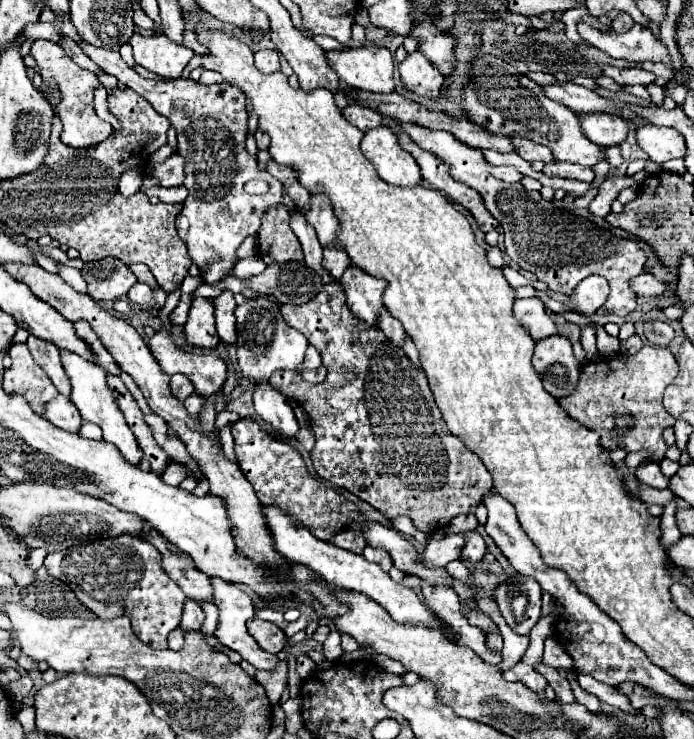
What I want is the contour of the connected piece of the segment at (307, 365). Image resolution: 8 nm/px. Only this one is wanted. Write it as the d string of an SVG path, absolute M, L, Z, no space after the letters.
M310 345L308 351L306 351L306 359L304 359L304 369L312 369L312 367L320 367L322 365L322 359L320 359L320 353Z

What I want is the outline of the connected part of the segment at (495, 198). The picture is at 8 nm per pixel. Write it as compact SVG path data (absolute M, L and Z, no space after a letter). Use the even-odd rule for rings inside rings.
M388 119L388 121L394 121L402 131L406 131L406 135L414 139L414 143L418 143L422 149L426 149L442 163L446 163L450 167L452 179L476 189L482 195L486 209L504 229L506 255L520 269L530 271L532 275L536 275L538 281L546 283L550 289L560 291L564 295L570 295L576 283L582 281L586 275L592 273L602 275L604 279L608 279L612 289L612 295L608 295L608 301L604 303L608 313L626 317L636 309L636 295L630 291L628 279L642 273L642 267L646 263L646 253L640 249L638 241L614 237L610 233L612 227L608 227L600 217L594 217L592 221L576 217L560 209L556 203L544 201L540 193L524 189L520 183L506 183L502 179L492 177L488 173L492 165L484 159L480 149L464 145L448 131L434 131L398 119ZM562 225L582 225L582 227L562 227Z

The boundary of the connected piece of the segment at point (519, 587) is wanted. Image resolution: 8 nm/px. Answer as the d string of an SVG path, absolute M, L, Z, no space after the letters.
M510 577L496 589L496 601L502 617L518 635L528 635L542 615L542 589L532 577Z

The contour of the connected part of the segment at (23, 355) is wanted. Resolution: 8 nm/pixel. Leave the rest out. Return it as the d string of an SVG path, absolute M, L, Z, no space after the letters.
M14 343L8 351L12 357L12 367L4 371L4 391L8 395L22 395L34 413L44 413L44 403L56 395L56 387L48 379L48 375L40 369L40 365L32 359L28 347L24 343Z

